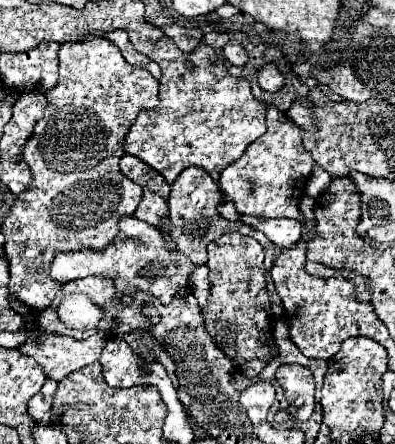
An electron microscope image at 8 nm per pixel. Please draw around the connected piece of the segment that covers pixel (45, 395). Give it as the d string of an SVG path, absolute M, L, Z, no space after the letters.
M51 378L45 380L43 388L27 402L27 414L35 420L35 422L45 422L49 424L51 422L51 400L53 400L53 394L57 390L57 382L53 382Z

